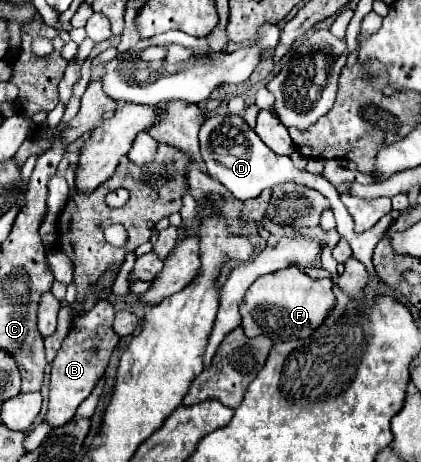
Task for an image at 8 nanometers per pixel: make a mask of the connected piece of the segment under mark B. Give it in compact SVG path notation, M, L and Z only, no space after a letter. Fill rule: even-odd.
M99 300L91 312L75 318L71 332L67 334L61 350L57 352L57 356L53 360L51 390L49 390L49 412L45 416L53 426L67 424L73 418L77 406L91 394L95 384L101 380L101 376L109 364L111 352L115 350L115 346L119 342L119 336L111 328L113 314L115 314L115 308L107 300ZM93 346L99 350L95 356L89 354L89 348L93 348Z

